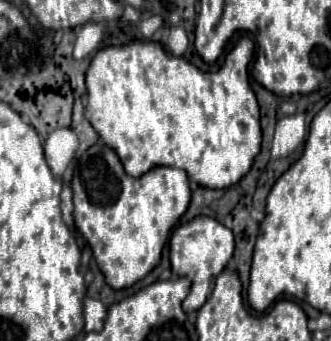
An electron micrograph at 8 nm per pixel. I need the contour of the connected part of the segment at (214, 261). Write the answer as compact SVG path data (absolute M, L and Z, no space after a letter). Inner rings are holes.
M199 215L173 229L171 239L169 239L171 271L175 275L187 273L187 277L191 277L191 291L183 301L185 313L195 311L199 309L199 305L203 305L203 297L211 293L211 281L215 281L215 277L227 267L227 261L233 255L233 247L235 247L235 241L233 241L231 229L227 229L217 219L207 217L207 215Z

